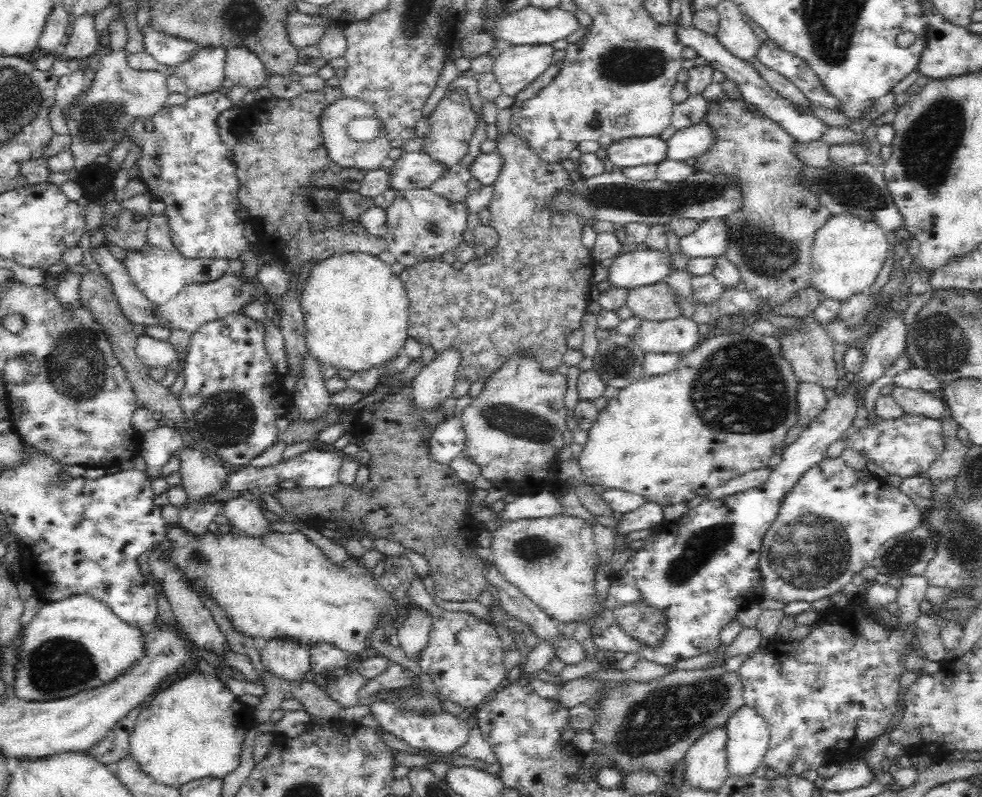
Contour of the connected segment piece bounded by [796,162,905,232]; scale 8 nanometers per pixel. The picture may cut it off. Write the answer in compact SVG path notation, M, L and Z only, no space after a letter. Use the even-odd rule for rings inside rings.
M802 163L796 168L798 171L798 185L814 193L814 197L831 215L852 214L866 221L872 221L885 232L905 229L904 217L900 209L894 205L894 199L888 190L882 169L872 164L852 164L852 166L838 166L830 163L826 168L816 168Z

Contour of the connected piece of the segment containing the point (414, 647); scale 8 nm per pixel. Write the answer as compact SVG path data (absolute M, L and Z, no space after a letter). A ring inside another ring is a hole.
M416 606L408 612L404 621L398 628L397 638L399 646L404 650L404 654L418 662L422 650L428 644L430 630L432 630L432 618Z

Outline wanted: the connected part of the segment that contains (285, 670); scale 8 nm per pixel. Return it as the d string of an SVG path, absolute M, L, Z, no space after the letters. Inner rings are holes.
M286 637L262 642L260 655L264 668L288 684L300 682L311 670L308 647Z

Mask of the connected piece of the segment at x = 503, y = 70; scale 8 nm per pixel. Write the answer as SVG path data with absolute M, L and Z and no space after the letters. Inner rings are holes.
M506 45L494 58L493 74L501 84L501 94L515 97L518 92L527 88L540 74L548 70L554 54L552 45Z

